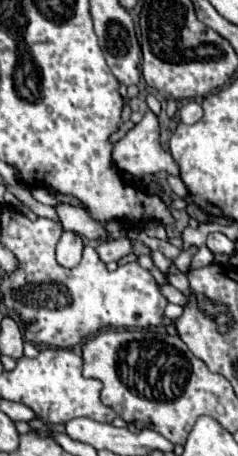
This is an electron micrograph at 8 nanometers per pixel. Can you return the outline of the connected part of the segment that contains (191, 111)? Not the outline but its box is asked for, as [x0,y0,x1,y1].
[180,100,202,124]

